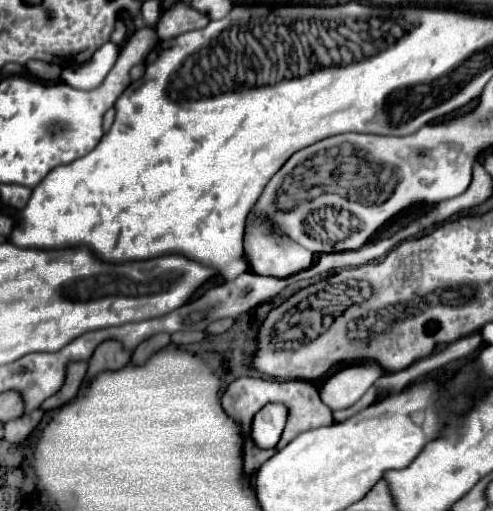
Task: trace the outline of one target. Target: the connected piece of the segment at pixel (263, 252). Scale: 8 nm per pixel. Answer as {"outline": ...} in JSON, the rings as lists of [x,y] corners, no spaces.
{"outline":[[[254,208],[248,212],[246,216],[246,230],[244,230],[244,254],[248,258],[250,270],[260,274],[260,276],[274,276],[274,278],[288,278],[304,268],[308,268],[314,260],[314,254],[304,250],[300,244],[296,244],[294,240],[290,240],[286,234],[276,236],[276,230],[270,228],[268,222],[254,222],[252,218]]]}

